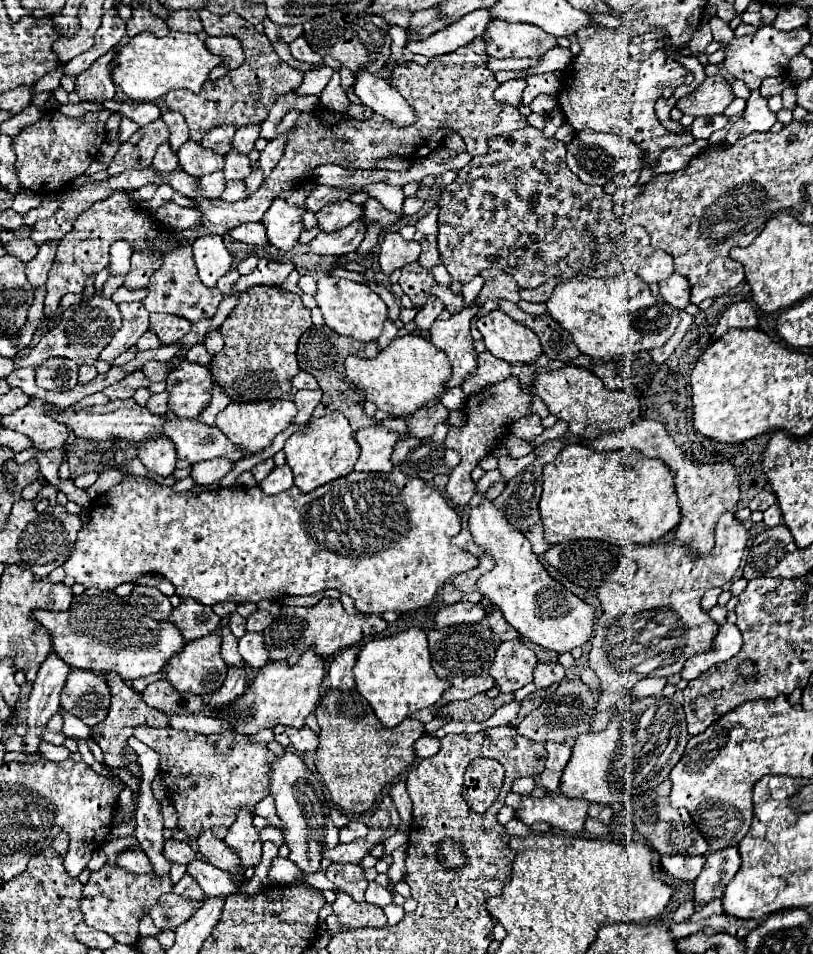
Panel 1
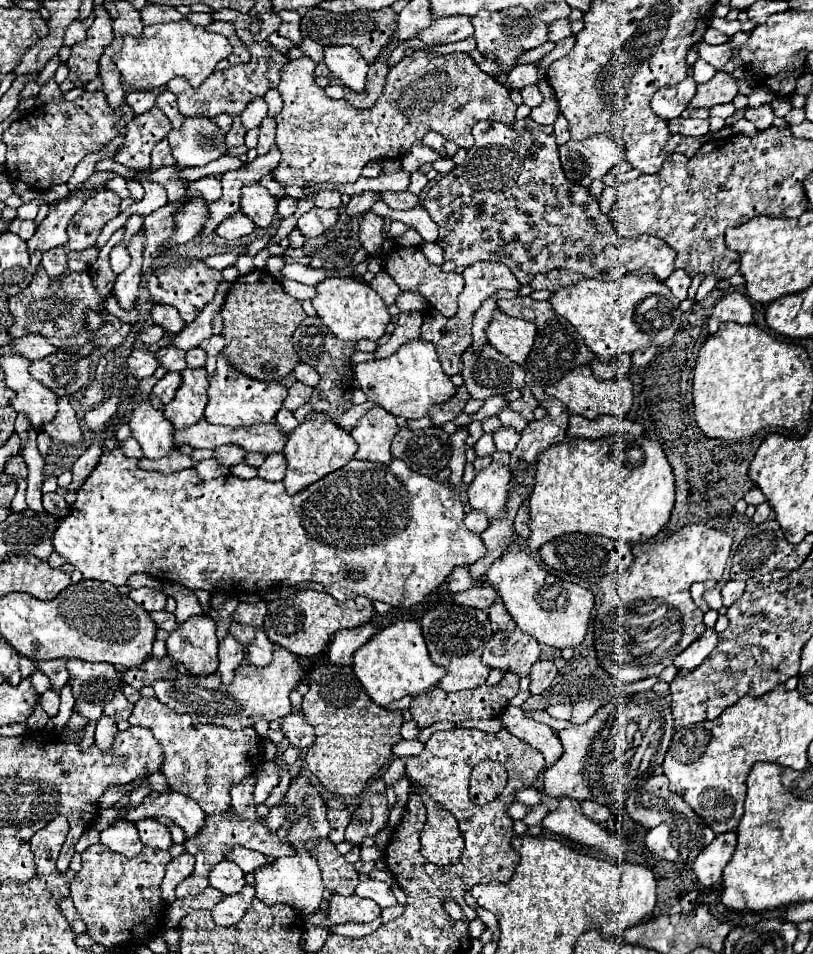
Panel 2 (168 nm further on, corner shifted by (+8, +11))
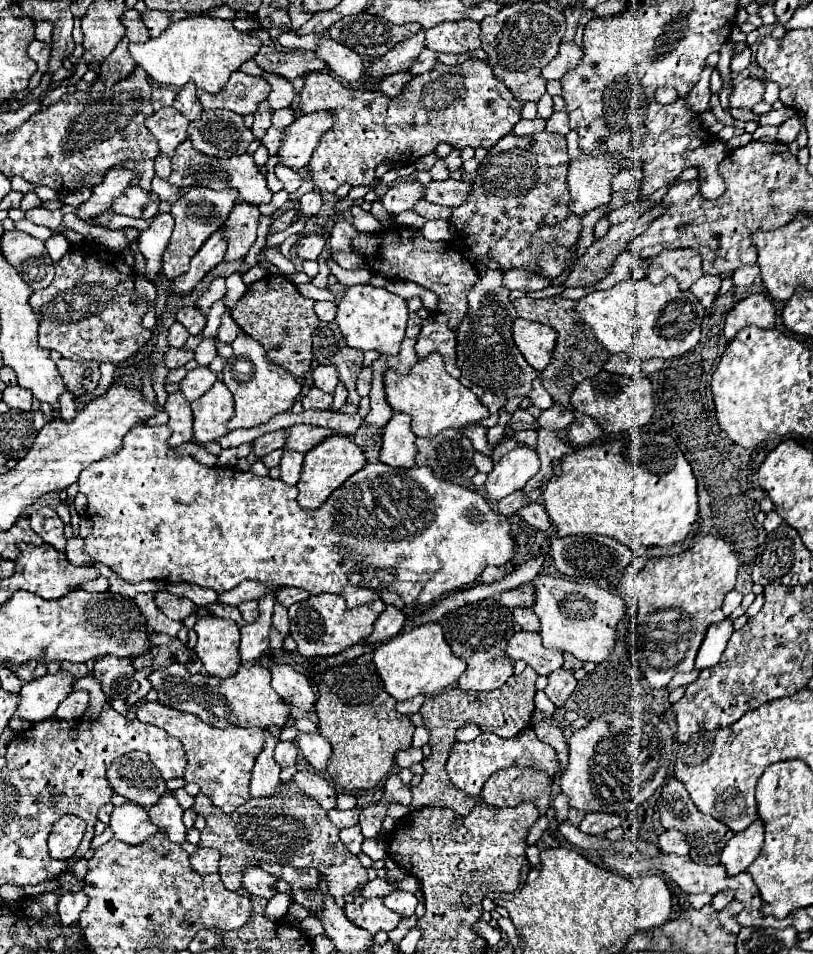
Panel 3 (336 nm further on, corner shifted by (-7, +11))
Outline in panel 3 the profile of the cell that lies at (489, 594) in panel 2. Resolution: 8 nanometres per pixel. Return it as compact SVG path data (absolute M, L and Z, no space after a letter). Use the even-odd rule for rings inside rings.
M523 585L523 587L511 589L511 591L503 591L499 601L505 607L531 607L535 601L533 597L535 597L535 593L531 593L531 585Z

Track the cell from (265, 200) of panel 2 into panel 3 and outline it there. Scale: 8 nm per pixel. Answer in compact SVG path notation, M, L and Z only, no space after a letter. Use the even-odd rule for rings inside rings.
M185 139L173 159L173 171L171 171L171 177L169 181L177 187L193 187L193 185L201 185L201 187L209 187L209 189L227 189L227 187L235 187L239 193L241 193L241 199L251 203L251 205L269 205L271 203L271 189L267 187L267 181L265 181L265 175L257 169L257 165L253 163L253 155L235 155L231 159L215 159L215 157L207 157L199 151L193 149L191 141Z

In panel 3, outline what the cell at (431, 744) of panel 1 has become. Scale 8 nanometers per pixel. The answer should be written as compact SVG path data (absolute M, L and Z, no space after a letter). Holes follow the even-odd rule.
M409 747L405 751L399 751L395 755L395 761L399 767L409 767L413 763L421 763L423 761L423 751L419 747Z

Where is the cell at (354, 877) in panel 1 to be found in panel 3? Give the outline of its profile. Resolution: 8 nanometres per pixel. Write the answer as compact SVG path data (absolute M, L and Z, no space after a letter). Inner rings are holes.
M289 781L281 785L283 797L261 797L249 799L233 813L223 813L215 809L207 797L201 793L195 797L193 811L201 813L207 819L205 829L201 831L199 845L213 847L221 853L219 877L229 891L239 891L239 877L243 865L259 863L287 863L295 867L313 867L323 873L329 881L329 891L333 897L343 897L353 891L359 891L369 881L365 867L359 857L349 853L347 847L337 839L339 829L327 819L325 809L311 797L299 793L299 789Z

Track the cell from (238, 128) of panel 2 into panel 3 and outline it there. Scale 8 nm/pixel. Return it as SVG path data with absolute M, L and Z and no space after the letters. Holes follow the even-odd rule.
M261 103L259 107L257 107L257 111L255 111L255 121L253 121L253 127L251 127L251 131L253 131L253 135L255 135L255 139L263 139L263 133L269 129L269 125L271 125L271 111L269 111L269 105L267 103Z

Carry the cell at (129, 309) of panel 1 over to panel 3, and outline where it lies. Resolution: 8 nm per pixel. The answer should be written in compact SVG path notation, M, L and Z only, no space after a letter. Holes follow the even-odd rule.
M159 213L153 219L151 227L145 229L141 233L139 241L137 241L139 251L145 257L145 273L147 273L147 279L151 279L151 281L159 273L161 259L163 259L163 253L167 249L171 231L173 231L173 217L169 213Z

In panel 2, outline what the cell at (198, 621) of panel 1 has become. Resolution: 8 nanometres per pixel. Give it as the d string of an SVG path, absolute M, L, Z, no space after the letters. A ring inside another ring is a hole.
M156 611L156 613L150 613L150 617L152 617L152 621L154 621L154 625L156 625L158 629L164 629L164 631L168 631L168 633L178 629L174 613L168 613L168 611Z

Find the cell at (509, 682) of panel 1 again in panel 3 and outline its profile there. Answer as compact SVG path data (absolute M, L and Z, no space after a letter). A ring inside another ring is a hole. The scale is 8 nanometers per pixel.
M529 631L515 633L509 639L505 653L511 661L519 661L519 659L525 661L539 675L549 675L551 671L555 671L563 665L561 651L543 647L539 633L529 633Z

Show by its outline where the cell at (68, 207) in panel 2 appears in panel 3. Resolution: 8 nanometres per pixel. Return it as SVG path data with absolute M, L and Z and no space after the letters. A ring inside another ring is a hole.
M123 167L111 169L103 177L103 181L97 187L93 187L93 195L75 209L75 215L79 219L89 219L95 217L97 213L107 211L113 205L113 201L133 185L139 185L139 175L135 171Z

